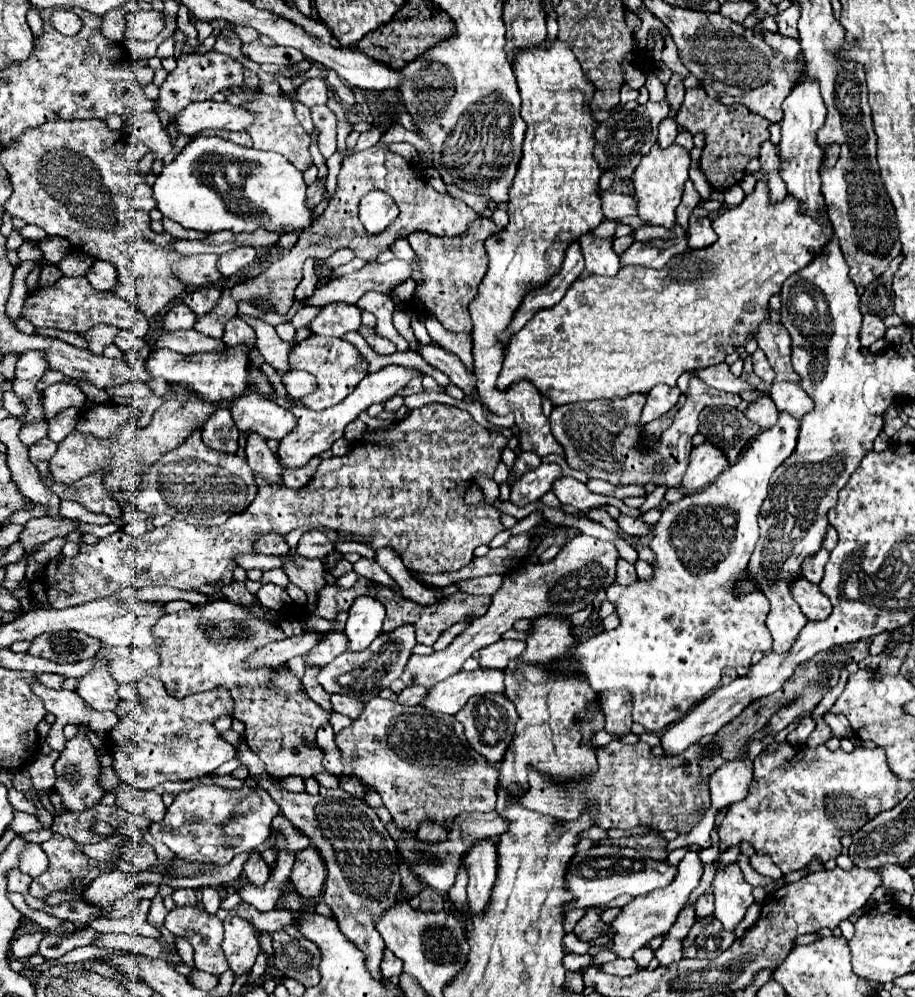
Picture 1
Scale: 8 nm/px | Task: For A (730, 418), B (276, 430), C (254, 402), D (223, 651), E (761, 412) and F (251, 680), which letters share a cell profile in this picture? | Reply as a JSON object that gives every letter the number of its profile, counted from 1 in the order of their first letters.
{"A":1,"B":2,"C":2,"D":3,"E":4,"F":3}

